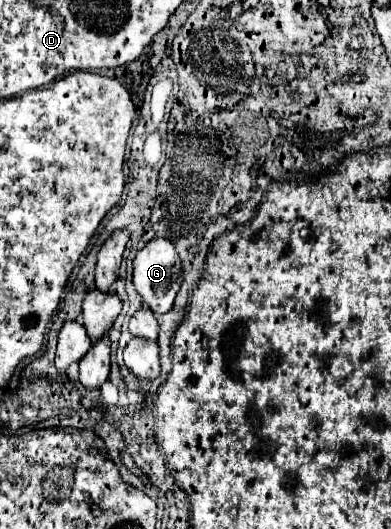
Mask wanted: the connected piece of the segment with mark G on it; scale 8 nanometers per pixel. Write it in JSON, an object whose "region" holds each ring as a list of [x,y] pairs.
{"region":[[[165,238],[149,240],[133,258],[133,284],[143,298],[143,304],[147,308],[151,308],[157,316],[171,310],[173,300],[175,300],[175,296],[181,288],[181,282],[183,282],[183,276],[179,272],[183,272],[183,266],[177,256],[177,250],[175,250],[173,242],[165,240]]]}

